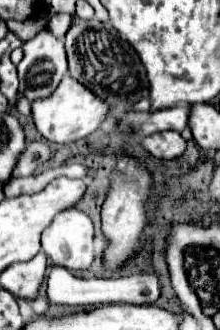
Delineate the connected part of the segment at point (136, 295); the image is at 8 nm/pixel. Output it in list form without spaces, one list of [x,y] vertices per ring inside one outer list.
[[[55,266],[51,278],[47,280],[47,296],[51,304],[69,304],[69,306],[89,306],[89,304],[153,304],[161,296],[161,282],[153,272],[139,272],[131,276],[113,276],[113,278],[75,278],[69,270]]]

